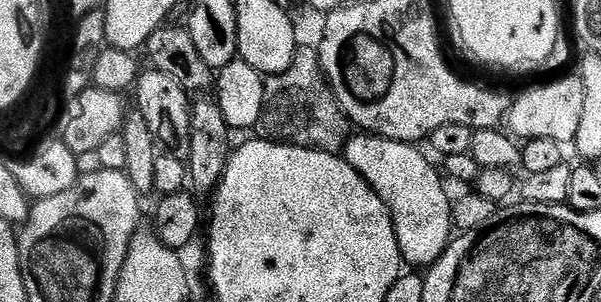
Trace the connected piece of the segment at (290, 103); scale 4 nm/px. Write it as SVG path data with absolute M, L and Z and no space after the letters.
M300 45L298 49L296 49L295 55L293 56L293 64L289 68L285 68L285 72L270 75L270 77L264 81L263 87L265 88L265 104L261 108L261 120L259 121L257 127L258 137L262 139L262 141L280 142L283 146L300 146L306 150L320 150L326 154L342 155L343 148L346 146L348 138L352 137L353 126L347 115L344 114L341 107L339 107L339 101L336 100L334 92L331 91L331 83L327 81L327 73L323 71L323 65L319 59L318 49L316 49L314 45Z

